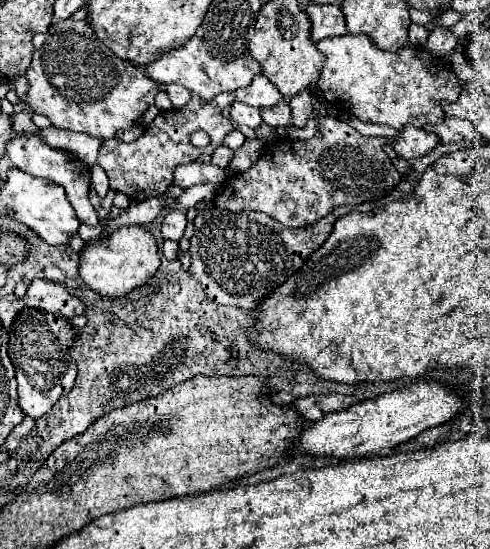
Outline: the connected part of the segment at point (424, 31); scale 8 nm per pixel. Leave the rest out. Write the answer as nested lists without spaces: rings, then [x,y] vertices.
[[[411,23],[411,27],[409,27],[409,45],[415,45],[415,47],[425,47],[427,35],[429,35],[429,29],[427,29],[427,27]]]

